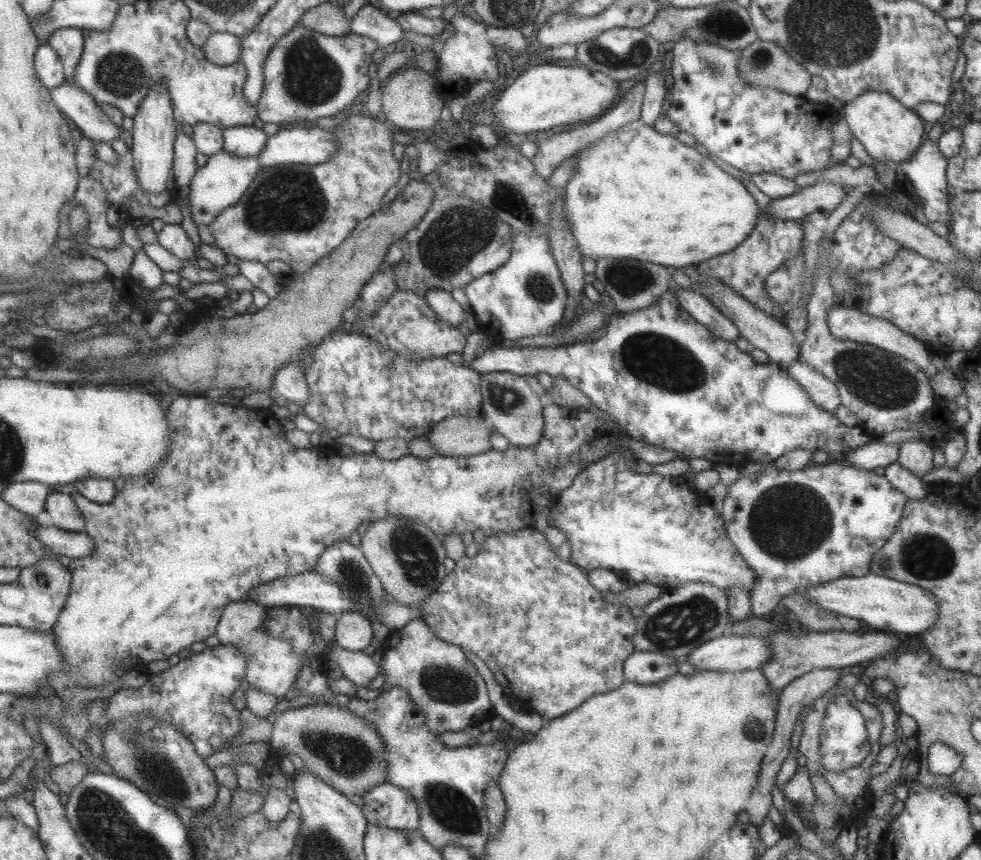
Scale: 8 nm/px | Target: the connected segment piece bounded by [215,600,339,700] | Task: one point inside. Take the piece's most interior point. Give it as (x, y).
(272, 666)

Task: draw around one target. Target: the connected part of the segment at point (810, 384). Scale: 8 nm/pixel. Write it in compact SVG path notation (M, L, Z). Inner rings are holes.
M801 352L797 359L796 364L786 369L788 375L802 385L817 407L834 413L841 404L837 386L816 370L812 370L812 366L802 360Z

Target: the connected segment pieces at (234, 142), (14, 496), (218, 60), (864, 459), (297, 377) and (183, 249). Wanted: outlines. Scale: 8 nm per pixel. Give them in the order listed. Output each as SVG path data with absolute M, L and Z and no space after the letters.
M255 125L224 128L223 135L223 150L240 158L257 157L269 137Z
M13 482L2 491L1 497L18 512L38 517L45 510L47 496L52 490L50 485L43 482Z
M216 32L202 47L206 58L218 66L228 66L241 60L242 39L238 36Z
M872 440L864 446L854 449L841 458L854 468L874 471L878 466L887 467L896 462L899 457L899 446L902 443L886 444L882 440Z
M286 364L282 366L276 374L271 386L280 396L287 398L300 406L304 406L309 399L309 388L305 375L302 374L301 368L296 364Z
M168 223L159 233L156 241L179 261L195 261L196 246L188 238L181 224Z

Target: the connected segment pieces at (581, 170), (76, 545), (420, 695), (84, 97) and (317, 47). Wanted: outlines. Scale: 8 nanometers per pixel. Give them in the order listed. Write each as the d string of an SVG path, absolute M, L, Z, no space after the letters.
M638 119L626 126L621 126L614 132L604 135L598 142L588 145L584 150L575 154L575 173L567 182L565 208L567 210L569 228L578 242L582 260L592 259L595 262L598 258L634 258L642 262L654 262L670 268L671 271L689 265L698 264L710 258L724 255L734 251L754 231L758 216L761 212L758 203L752 194L742 186L734 176L726 174L713 162L710 156L701 157L698 150L690 145L682 144L675 135L662 134L654 129L654 126L646 126Z
M39 525L34 535L56 555L62 554L73 559L90 556L95 551L95 544L85 530L72 532L57 526L46 528Z
M415 618L406 623L401 629L392 629L390 635L382 645L383 657L381 664L376 668L381 668L386 681L378 689L368 687L358 687L356 695L366 701L376 700L382 693L387 692L395 686L405 690L414 705L426 715L426 727L430 732L440 735L450 730L451 732L461 732L467 727L486 727L496 716L493 711L489 697L487 684L472 661L464 654L464 648L456 646L454 643L444 642L438 638L428 623L422 618Z
M65 81L50 92L56 106L80 128L84 137L111 142L121 135L124 128L115 125L95 98L79 86Z
M295 25L286 36L278 39L263 62L264 90L256 106L260 120L279 125L282 122L313 121L338 114L353 104L359 92L369 88L368 70L373 61L371 56L378 49L379 44L368 36L352 32L344 36L327 36Z

